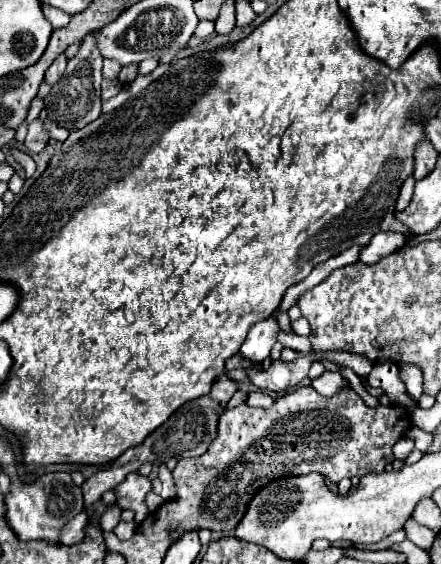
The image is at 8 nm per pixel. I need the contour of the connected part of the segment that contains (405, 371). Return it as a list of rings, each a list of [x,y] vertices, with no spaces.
[[[404,365],[400,367],[400,377],[404,379],[408,393],[414,395],[414,403],[418,405],[418,399],[422,395],[422,371],[416,365]]]

